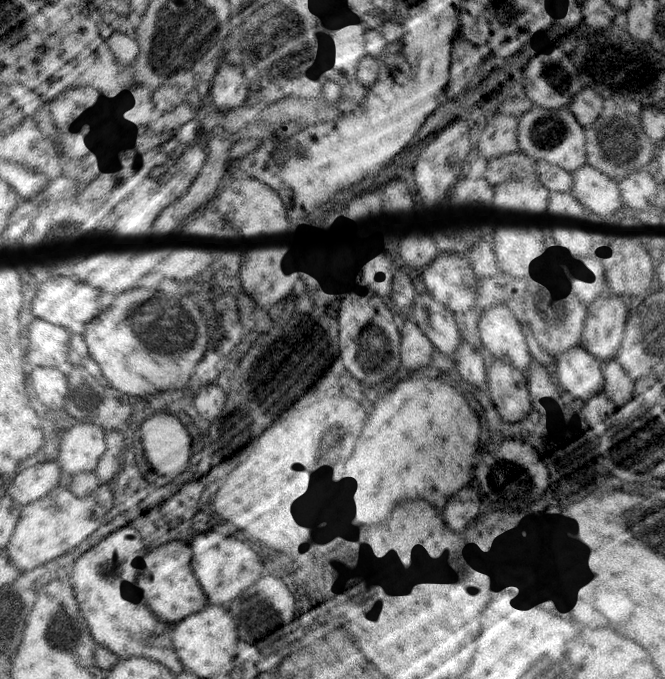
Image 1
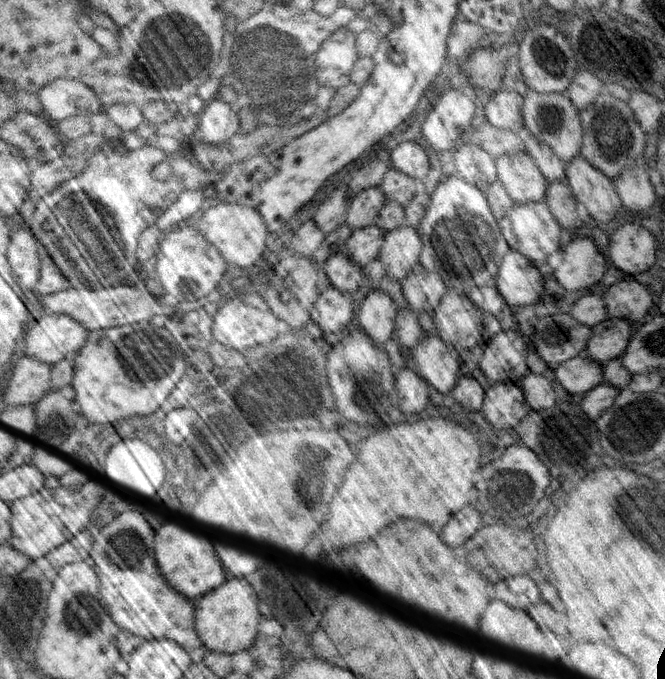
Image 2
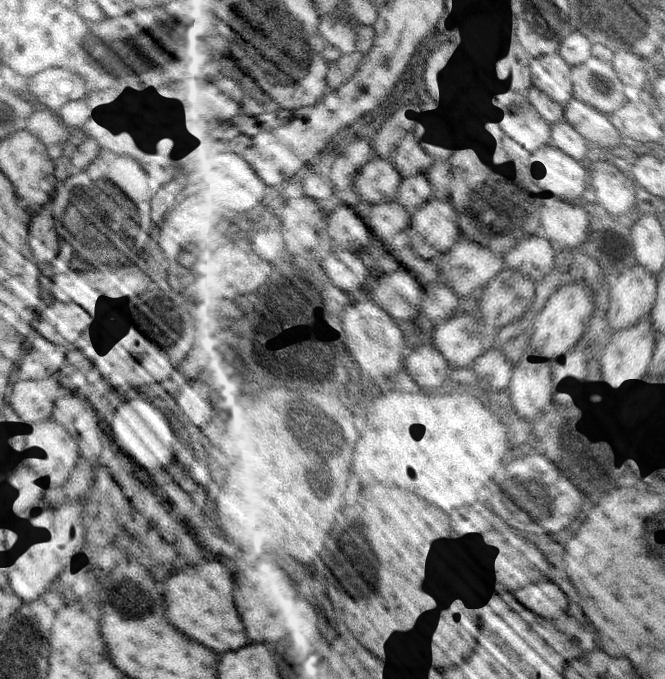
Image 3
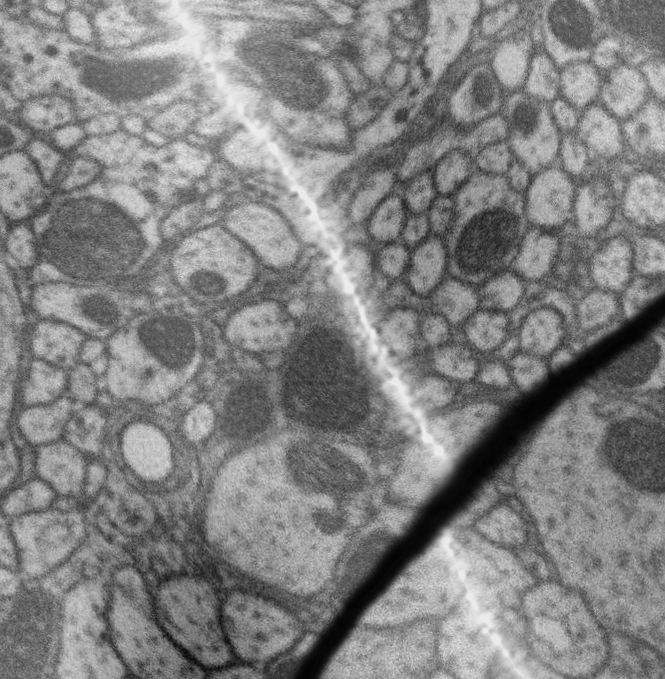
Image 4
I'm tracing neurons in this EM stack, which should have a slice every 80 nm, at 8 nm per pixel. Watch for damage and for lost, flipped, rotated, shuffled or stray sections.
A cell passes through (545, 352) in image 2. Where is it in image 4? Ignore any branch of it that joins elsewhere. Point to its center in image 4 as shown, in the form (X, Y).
(598, 309)

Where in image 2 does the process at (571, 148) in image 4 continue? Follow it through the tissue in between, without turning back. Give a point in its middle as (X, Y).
(561, 202)

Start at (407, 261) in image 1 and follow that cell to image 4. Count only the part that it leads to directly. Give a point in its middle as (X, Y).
(458, 303)

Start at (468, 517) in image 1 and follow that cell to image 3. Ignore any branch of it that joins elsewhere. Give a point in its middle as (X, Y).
(476, 519)

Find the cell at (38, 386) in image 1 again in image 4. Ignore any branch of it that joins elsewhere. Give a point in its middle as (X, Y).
(44, 424)

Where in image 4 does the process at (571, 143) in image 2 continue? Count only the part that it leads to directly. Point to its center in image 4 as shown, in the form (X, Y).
(581, 83)

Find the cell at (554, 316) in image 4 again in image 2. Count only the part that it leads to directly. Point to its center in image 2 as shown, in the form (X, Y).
(506, 359)

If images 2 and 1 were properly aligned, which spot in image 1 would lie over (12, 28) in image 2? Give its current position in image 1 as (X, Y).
(27, 37)

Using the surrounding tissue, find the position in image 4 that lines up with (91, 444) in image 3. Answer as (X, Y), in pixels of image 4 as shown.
(100, 462)

